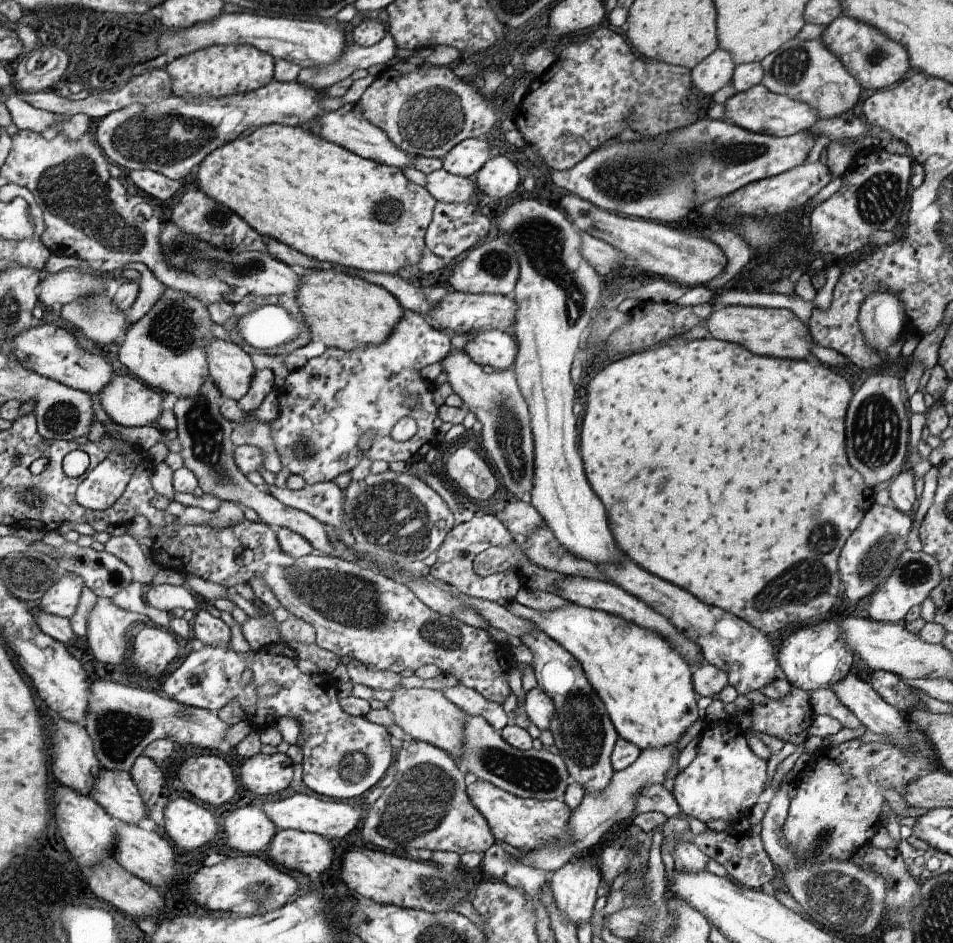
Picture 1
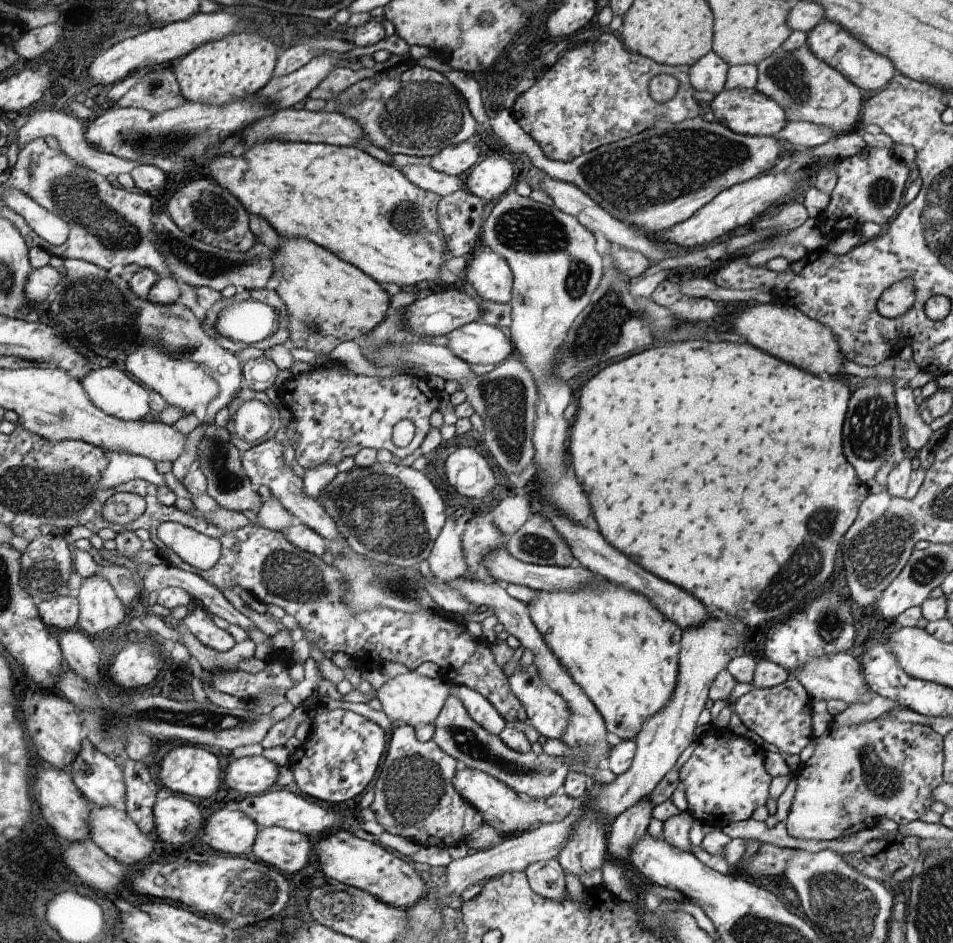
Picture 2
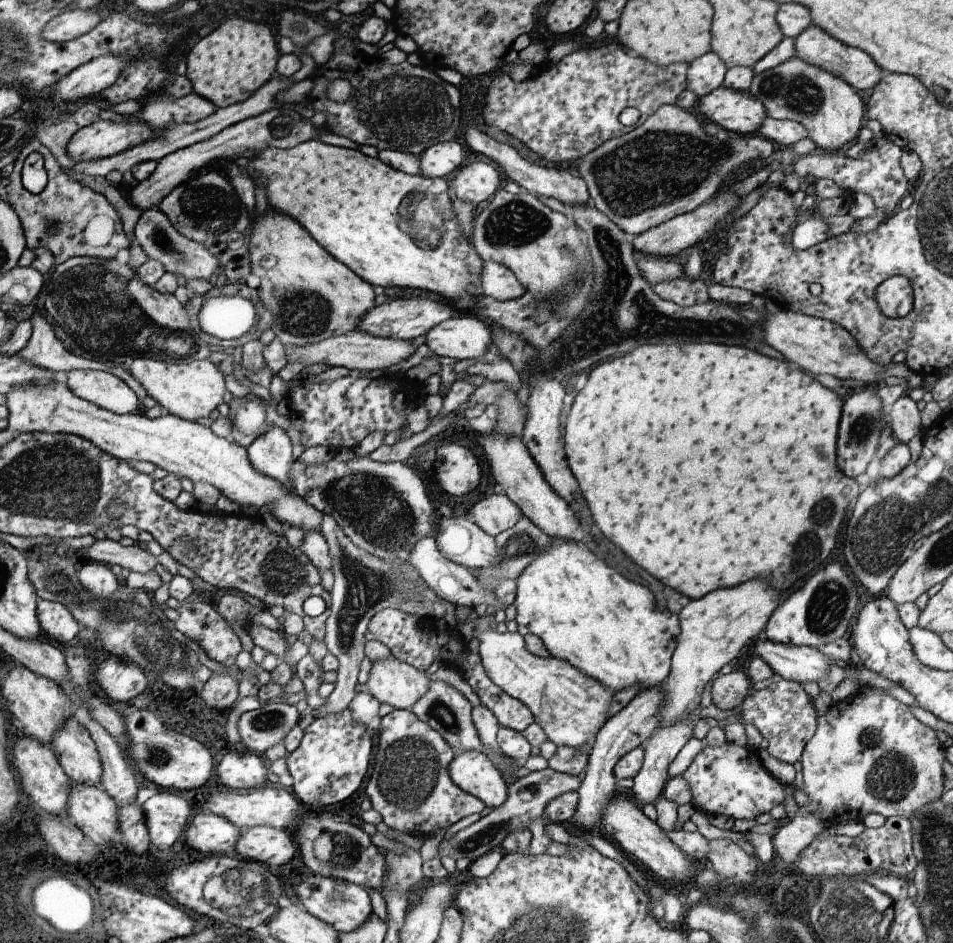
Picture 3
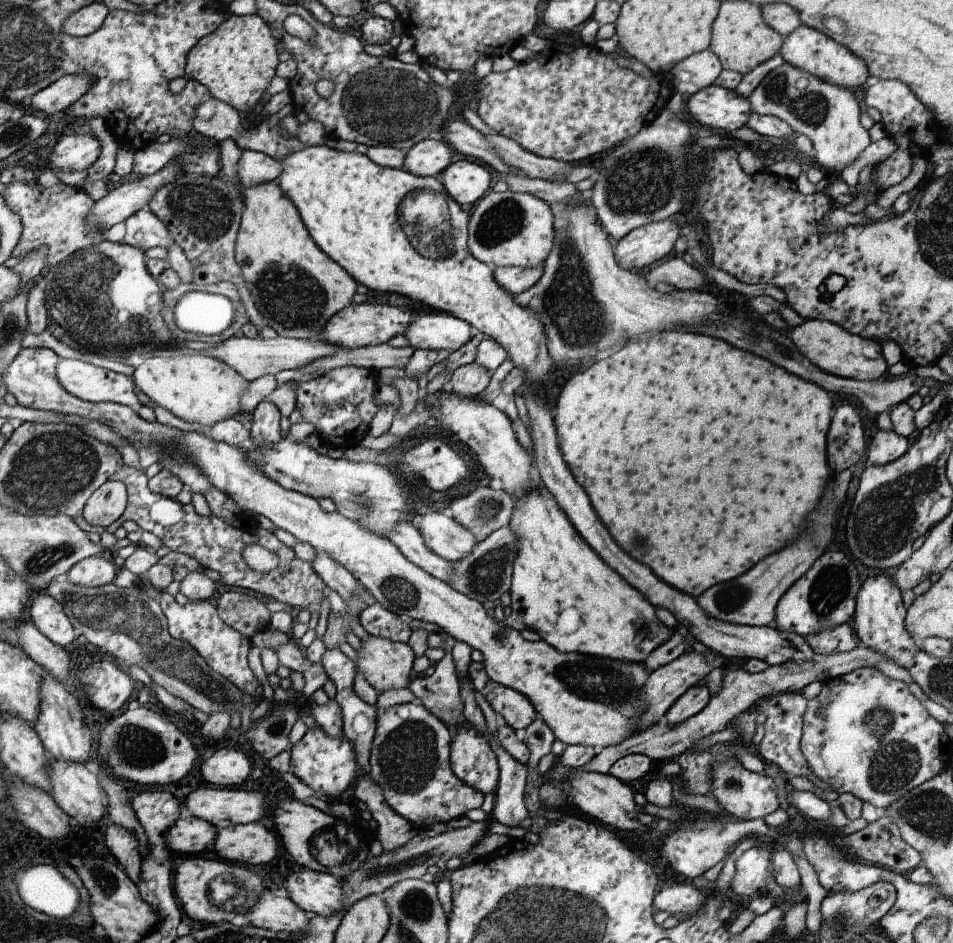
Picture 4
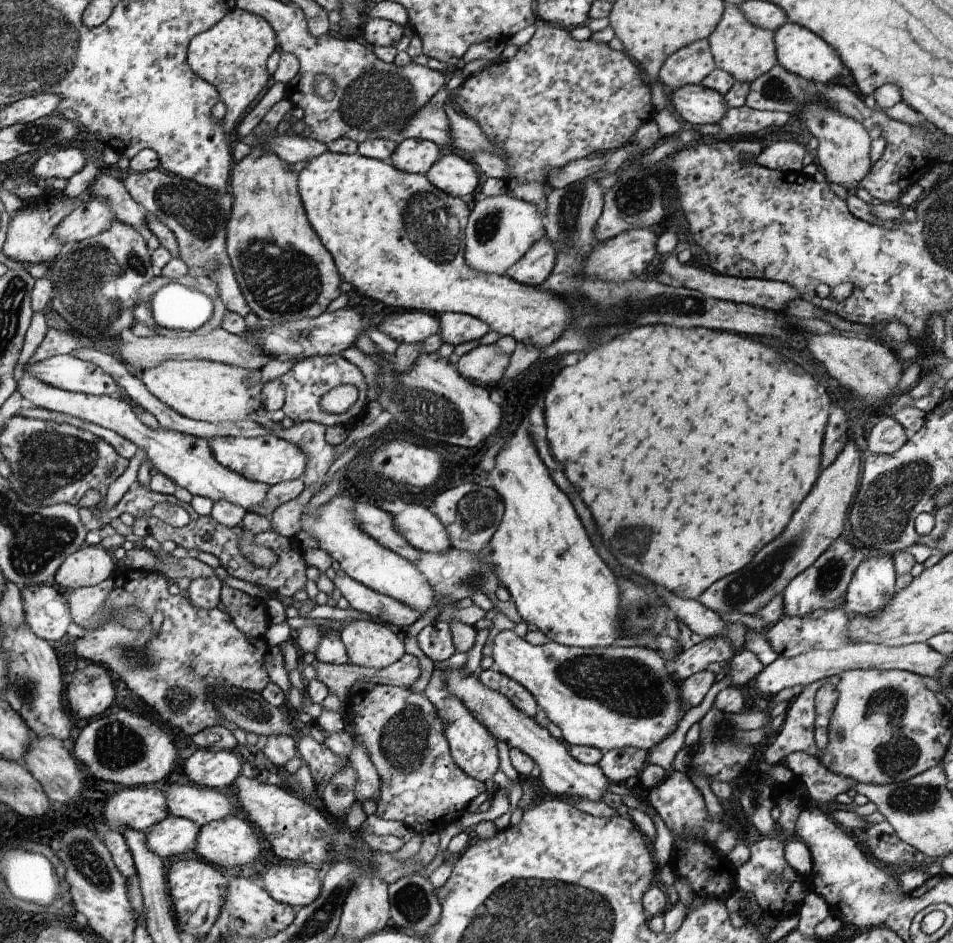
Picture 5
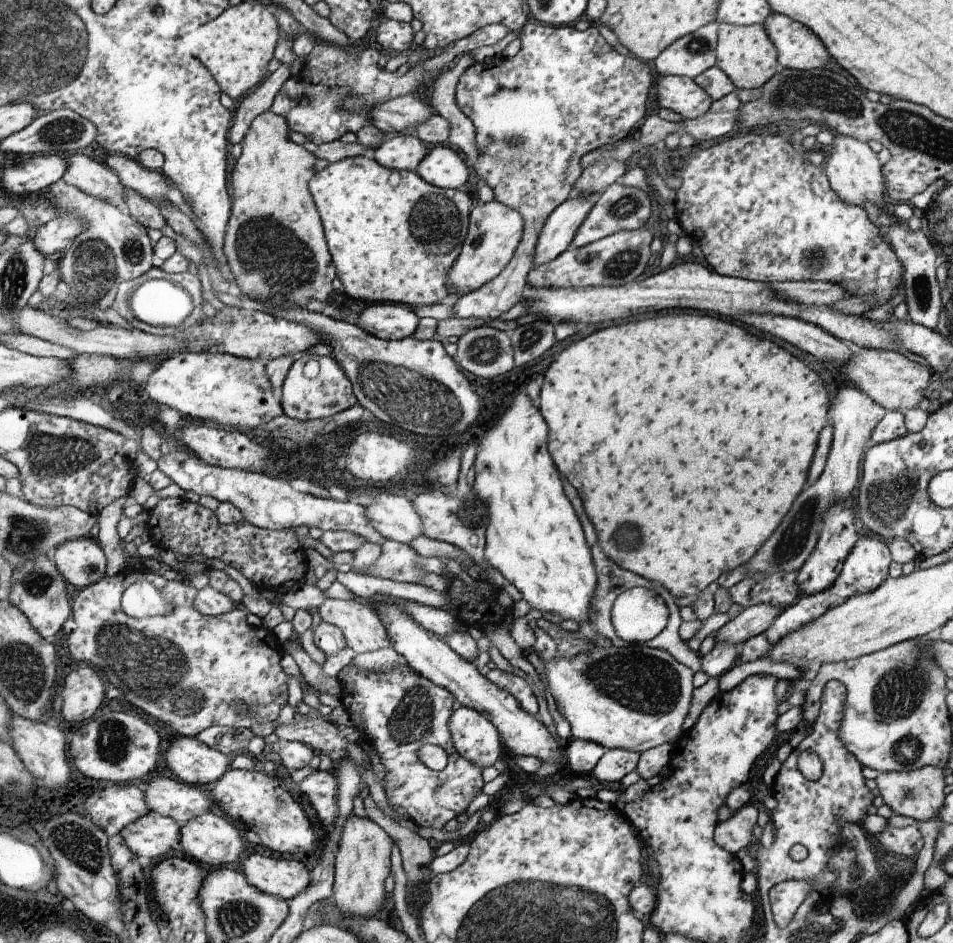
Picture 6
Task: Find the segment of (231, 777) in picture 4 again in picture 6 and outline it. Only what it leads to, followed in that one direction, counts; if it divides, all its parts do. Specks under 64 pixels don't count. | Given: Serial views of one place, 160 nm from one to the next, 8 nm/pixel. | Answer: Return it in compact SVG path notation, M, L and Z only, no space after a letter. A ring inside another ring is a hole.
M180 735L165 750L166 766L189 785L208 785L230 769L233 756L201 743L198 737Z

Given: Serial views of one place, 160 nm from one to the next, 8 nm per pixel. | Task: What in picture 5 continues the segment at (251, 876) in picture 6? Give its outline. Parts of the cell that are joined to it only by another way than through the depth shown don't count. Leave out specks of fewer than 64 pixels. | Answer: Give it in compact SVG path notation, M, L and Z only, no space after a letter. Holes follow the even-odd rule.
M276 864L258 868L265 889L278 902L301 908L318 900L322 878L317 868L308 864Z

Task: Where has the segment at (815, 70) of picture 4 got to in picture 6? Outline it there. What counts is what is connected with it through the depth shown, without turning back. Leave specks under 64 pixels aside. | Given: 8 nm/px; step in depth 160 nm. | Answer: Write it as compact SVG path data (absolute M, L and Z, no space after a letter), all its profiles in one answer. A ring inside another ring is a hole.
M772 11L762 26L777 47L777 61L781 68L806 72L825 65L828 58L826 48L800 22Z

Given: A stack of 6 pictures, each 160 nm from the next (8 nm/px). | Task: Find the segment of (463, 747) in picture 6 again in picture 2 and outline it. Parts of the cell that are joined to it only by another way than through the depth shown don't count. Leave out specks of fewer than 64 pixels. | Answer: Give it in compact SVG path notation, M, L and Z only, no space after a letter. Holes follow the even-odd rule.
M459 766L455 786L462 799L472 803L485 816L486 824L505 837L530 832L541 824L561 822L576 809L576 800L563 791L544 799L522 797L505 783L498 782L496 778L472 768Z

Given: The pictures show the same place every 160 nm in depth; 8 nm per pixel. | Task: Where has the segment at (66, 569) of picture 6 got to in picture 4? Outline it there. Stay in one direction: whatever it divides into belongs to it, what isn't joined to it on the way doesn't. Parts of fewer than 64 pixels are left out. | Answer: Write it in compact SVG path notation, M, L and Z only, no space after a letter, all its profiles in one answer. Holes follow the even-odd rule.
M92 556L80 560L67 573L75 584L84 587L102 587L108 585L116 576L116 568L106 556Z

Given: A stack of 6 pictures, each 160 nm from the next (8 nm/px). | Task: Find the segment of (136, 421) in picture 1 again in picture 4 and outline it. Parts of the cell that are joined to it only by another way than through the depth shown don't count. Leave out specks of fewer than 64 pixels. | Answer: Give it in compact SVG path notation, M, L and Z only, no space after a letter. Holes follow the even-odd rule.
M60 357L56 378L69 394L88 402L112 402L130 408L138 402L130 376L80 360Z

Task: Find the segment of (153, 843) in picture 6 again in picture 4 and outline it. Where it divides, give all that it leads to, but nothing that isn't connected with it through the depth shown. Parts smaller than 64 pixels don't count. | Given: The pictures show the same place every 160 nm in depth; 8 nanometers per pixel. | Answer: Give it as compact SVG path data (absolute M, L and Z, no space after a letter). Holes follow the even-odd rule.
M183 813L182 818L166 834L171 853L210 855L217 844L219 830L214 824Z

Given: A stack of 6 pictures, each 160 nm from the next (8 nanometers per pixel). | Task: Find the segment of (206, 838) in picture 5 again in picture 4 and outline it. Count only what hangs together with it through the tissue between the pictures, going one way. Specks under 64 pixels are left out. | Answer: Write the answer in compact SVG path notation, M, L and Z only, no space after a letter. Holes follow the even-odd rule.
M261 820L254 824L238 824L219 830L211 855L242 865L264 864L276 856L278 840Z

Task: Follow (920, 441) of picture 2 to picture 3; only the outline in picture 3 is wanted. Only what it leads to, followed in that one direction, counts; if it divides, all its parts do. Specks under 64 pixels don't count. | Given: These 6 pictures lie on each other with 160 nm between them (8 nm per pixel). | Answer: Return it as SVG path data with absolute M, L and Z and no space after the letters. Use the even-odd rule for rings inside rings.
M908 394L901 396L887 410L892 418L892 434L899 442L908 444L916 435L923 436L927 430L923 424L917 403Z

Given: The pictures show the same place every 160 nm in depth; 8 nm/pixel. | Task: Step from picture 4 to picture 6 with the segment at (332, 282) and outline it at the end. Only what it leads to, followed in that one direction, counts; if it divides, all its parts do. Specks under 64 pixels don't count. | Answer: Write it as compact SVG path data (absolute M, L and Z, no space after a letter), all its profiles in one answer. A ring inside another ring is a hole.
M270 109L259 114L252 120L246 136L242 139L241 145L241 155L233 161L231 169L231 188L234 189L233 216L230 217L228 228L226 229L225 241L223 242L225 258L227 260L228 268L232 276L234 276L234 280L238 286L237 291L242 292L244 296L262 301L267 306L266 309L262 310L266 310L266 312L272 307L288 305L290 303L305 307L305 303L310 298L320 300L321 302L326 301L333 292L332 281L336 278L337 271L334 263L332 263L332 257L330 256L330 252L326 245L324 229L318 215L318 210L312 200L312 194L308 191L308 184L310 184L312 176L317 172L314 169L317 155L314 154L313 149L308 152L308 148L304 148L304 145L294 144L294 142L288 138L288 124L286 124L284 117L278 116L278 114L270 111Z

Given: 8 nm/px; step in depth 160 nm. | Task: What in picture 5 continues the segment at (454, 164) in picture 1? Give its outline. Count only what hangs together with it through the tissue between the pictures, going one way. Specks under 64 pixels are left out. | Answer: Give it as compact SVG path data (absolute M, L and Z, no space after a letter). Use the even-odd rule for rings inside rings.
M404 138L397 141L389 158L398 170L426 175L440 160L440 148L426 139Z

